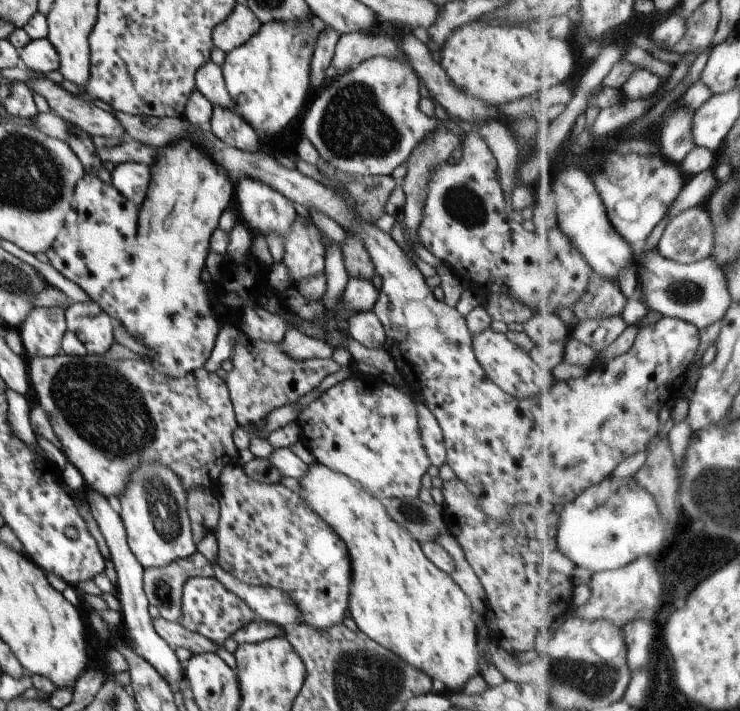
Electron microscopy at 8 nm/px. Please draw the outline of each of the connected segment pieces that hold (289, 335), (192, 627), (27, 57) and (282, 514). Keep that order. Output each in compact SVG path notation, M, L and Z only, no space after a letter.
M288 329L281 342L282 350L295 361L330 359L334 348L328 343L305 335L297 329Z
M201 574L188 579L183 586L180 623L186 630L201 634L208 640L222 645L236 631L244 628L256 618L255 612L218 579L210 574Z
M48 37L43 39L31 39L31 41L21 50L19 50L20 58L24 67L33 70L36 74L44 74L59 70L60 59L54 45L48 40Z
M226 464L214 488L219 500L219 521L215 530L217 564L239 581L286 591L301 610L300 622L322 630L346 618L351 585L351 564L345 542L302 500L280 483L252 480L240 464Z

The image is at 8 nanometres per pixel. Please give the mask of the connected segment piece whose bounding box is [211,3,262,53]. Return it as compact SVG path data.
M236 3L232 12L214 27L211 34L212 42L225 53L230 52L254 36L261 23L248 5Z

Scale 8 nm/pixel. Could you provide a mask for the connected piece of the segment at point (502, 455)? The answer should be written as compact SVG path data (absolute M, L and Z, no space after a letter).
M114 110L111 113L119 119L127 138L143 145L160 148L166 146L172 138L174 140L182 136L202 138L208 150L212 150L212 154L220 158L220 164L228 170L228 174L232 174L232 182L242 178L244 172L246 176L260 178L262 182L268 182L272 188L280 191L288 200L303 204L306 208L314 207L331 216L337 231L340 228L348 229L362 240L375 264L375 272L383 280L372 312L385 328L384 348L393 358L407 386L411 384L418 386L418 392L422 394L426 406L436 417L447 448L447 465L453 468L455 476L467 486L485 516L498 525L512 520L513 509L522 503L531 503L547 512L561 510L575 501L587 488L612 477L614 470L624 460L632 458L638 452L649 450L653 438L658 435L658 430L663 425L660 422L662 408L678 404L682 400L680 399L682 394L686 394L689 384L688 370L703 344L702 329L694 323L663 316L638 333L633 347L626 354L612 359L605 367L590 372L583 380L558 381L550 393L542 391L530 400L513 397L512 394L498 388L488 378L485 370L479 366L465 317L456 307L450 307L446 302L436 299L424 275L420 273L410 256L392 239L390 233L380 230L372 222L364 221L336 192L296 169L289 170L278 166L272 155L266 156L264 152L250 154L240 152L236 148L222 148L222 142L214 138L212 131L203 131L184 118L142 118L140 115L129 115Z

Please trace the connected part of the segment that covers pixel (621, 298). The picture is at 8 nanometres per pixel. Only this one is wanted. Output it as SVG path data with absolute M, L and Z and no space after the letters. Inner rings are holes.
M594 273L587 292L572 308L578 321L623 315L630 300L614 279Z

